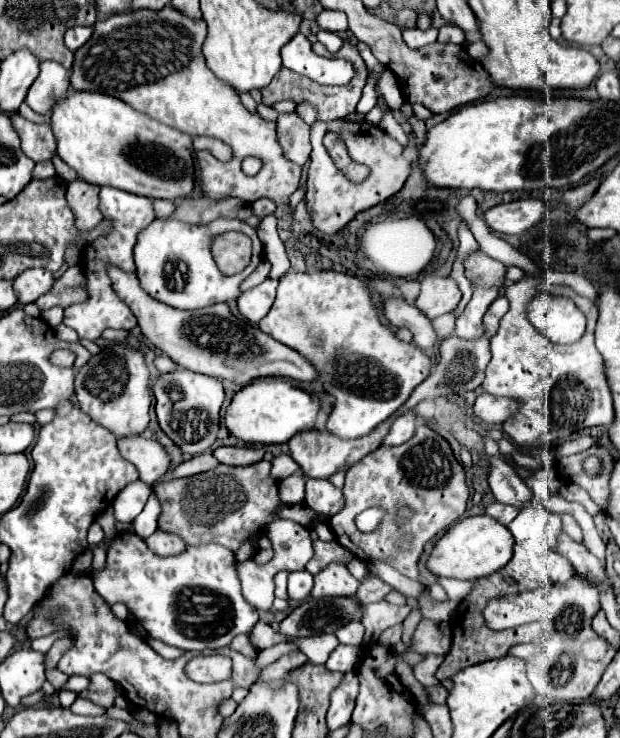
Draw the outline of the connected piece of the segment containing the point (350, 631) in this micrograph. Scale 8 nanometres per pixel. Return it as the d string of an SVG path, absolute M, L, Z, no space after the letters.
M349 622L343 628L337 630L337 636L341 636L341 644L353 644L359 646L365 636L365 626L361 622Z

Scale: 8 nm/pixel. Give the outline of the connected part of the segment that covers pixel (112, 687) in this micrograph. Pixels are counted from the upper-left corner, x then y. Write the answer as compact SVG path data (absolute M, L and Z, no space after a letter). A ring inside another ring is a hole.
M93 674L89 690L81 692L79 696L91 700L93 704L97 704L101 708L109 708L109 706L113 706L113 700L117 694L121 694L121 688L117 684L113 684L113 680L109 680L105 674Z

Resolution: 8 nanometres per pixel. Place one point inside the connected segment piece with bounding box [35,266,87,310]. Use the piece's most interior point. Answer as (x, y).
(69, 289)

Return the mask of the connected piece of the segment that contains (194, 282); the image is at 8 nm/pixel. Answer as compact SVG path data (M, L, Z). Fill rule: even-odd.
M217 218L207 226L195 226L187 224L181 220L155 220L147 228L143 228L137 236L137 244L133 250L135 256L135 266L137 266L137 278L141 288L155 298L157 302L163 302L171 308L177 310L197 310L205 308L217 302L229 302L237 300L241 296L239 284L259 266L263 260L263 244L257 238L257 232L245 224L243 220L237 218ZM225 232L243 232L253 240L253 258L251 264L235 274L235 276L225 276L219 272L213 254L211 254L211 242L215 236L225 234Z

